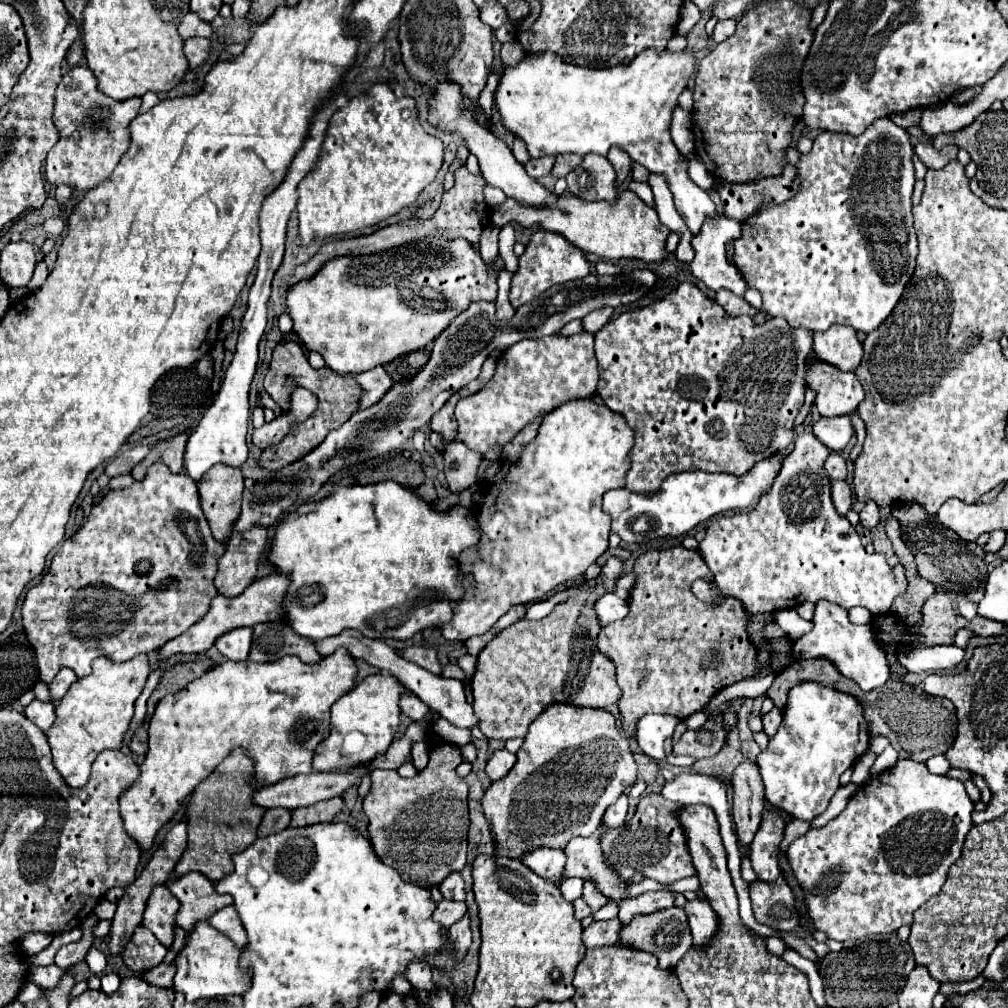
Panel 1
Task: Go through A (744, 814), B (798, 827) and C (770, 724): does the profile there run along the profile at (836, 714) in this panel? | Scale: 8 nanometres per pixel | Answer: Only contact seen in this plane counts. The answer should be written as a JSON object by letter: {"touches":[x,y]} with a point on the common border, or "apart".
{"A":{"touches":[761,779]},"B":{"touches":[801,820]},"C":{"touches":[779,724]}}

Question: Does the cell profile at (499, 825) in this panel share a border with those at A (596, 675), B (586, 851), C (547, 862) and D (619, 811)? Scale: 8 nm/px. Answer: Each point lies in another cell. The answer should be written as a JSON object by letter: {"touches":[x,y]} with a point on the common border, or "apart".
{"A":{"touches":[565,703]},"B":{"touches":[577,836]},"C":{"touches":[540,846]},"D":{"touches":[610,805]}}

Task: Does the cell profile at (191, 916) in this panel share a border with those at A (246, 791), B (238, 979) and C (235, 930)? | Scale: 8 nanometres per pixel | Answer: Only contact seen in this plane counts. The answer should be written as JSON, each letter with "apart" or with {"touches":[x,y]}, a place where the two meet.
{"A":{"touches":[195,871]},"B":{"touches":[196,923]},"C":{"touches":[219,910]}}

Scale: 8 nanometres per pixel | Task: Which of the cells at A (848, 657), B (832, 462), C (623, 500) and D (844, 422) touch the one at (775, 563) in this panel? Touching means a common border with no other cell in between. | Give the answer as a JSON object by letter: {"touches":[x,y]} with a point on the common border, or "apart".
{"A":{"touches":[832,602]},"B":{"touches":[824,467]},"C":{"touches":[762,495]},"D":{"touches":[819,440]}}

